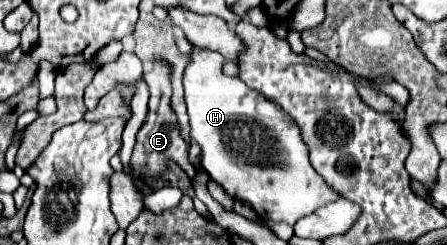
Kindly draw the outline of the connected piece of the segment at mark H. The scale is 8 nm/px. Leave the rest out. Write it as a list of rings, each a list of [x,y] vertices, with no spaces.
[[[192,50],[190,64],[184,72],[184,92],[190,116],[192,140],[202,148],[202,166],[212,180],[216,180],[234,200],[242,200],[252,206],[252,210],[262,220],[286,222],[294,226],[302,216],[312,214],[318,206],[336,202],[340,196],[310,164],[310,150],[302,140],[298,124],[286,112],[278,110],[276,116],[260,116],[256,104],[264,100],[260,92],[248,88],[240,78],[226,76],[222,72],[222,56],[210,50]]]

